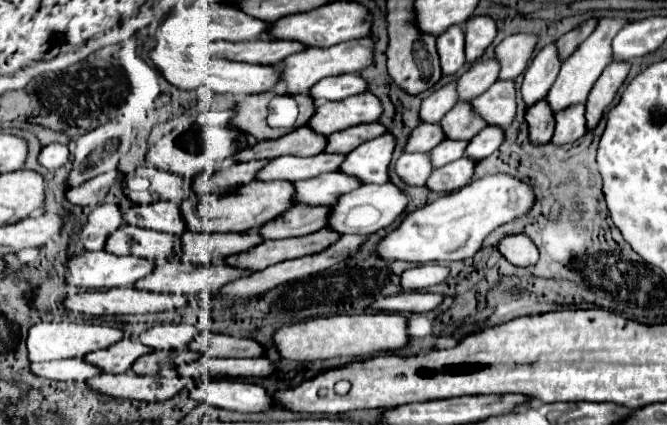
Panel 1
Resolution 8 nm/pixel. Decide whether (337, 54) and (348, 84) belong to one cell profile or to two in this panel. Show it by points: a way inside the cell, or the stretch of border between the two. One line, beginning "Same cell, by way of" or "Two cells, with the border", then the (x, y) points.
Two cells, with the border (309, 93), (310, 89), (316, 83), (318, 83), (318, 81), (321, 81), (326, 77), (331, 77), (332, 75), (343, 75), (348, 73), (360, 74)

